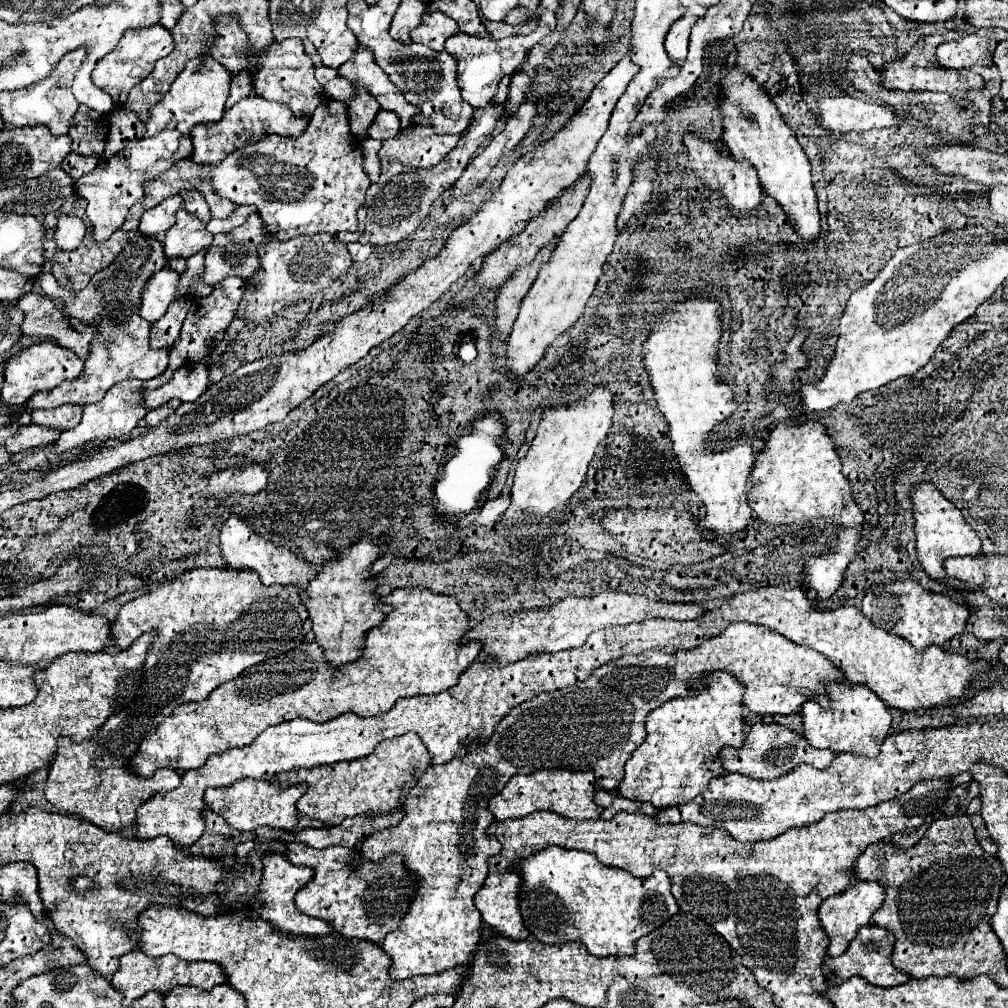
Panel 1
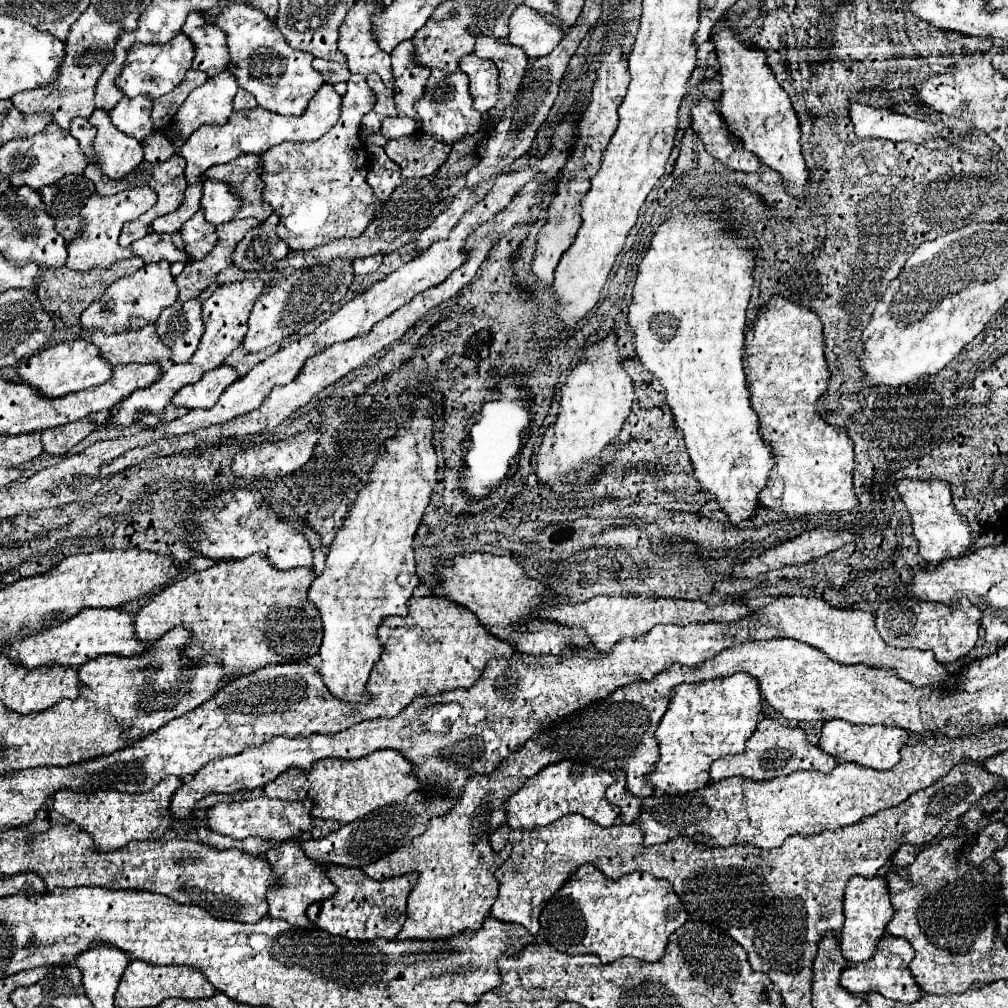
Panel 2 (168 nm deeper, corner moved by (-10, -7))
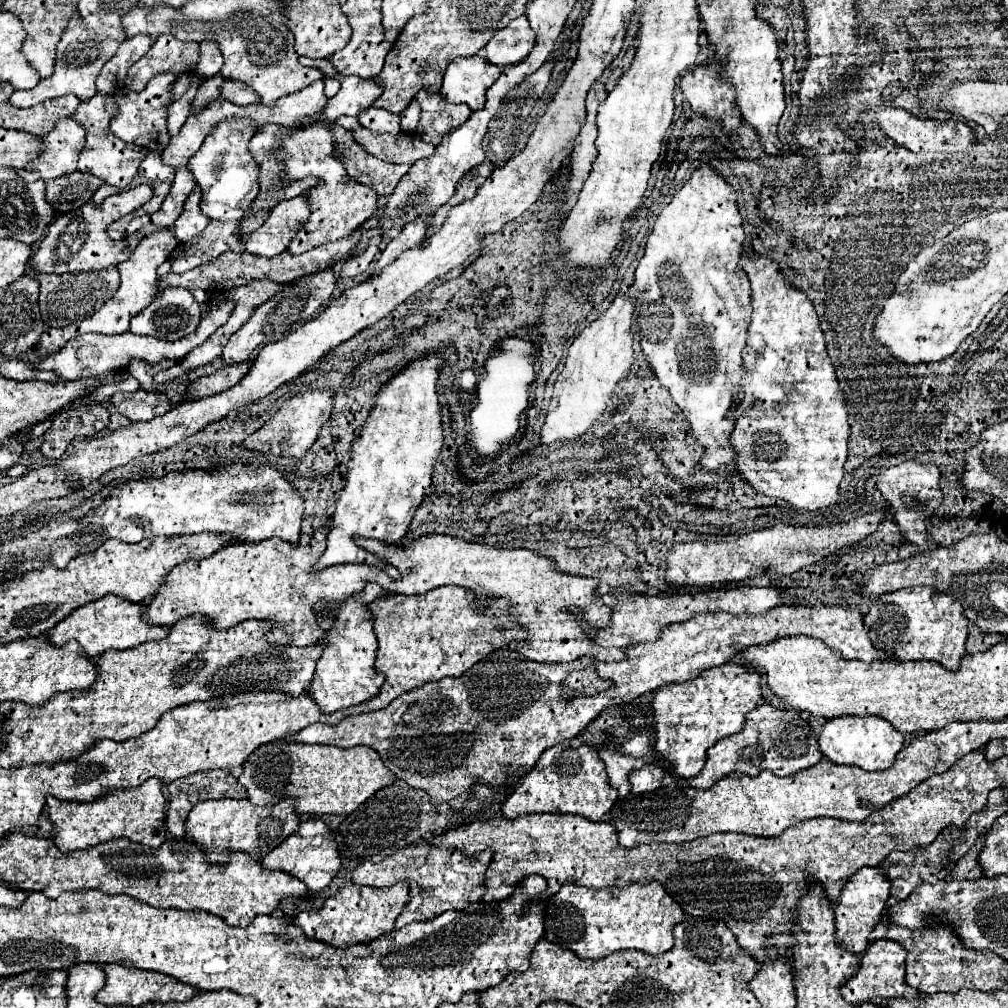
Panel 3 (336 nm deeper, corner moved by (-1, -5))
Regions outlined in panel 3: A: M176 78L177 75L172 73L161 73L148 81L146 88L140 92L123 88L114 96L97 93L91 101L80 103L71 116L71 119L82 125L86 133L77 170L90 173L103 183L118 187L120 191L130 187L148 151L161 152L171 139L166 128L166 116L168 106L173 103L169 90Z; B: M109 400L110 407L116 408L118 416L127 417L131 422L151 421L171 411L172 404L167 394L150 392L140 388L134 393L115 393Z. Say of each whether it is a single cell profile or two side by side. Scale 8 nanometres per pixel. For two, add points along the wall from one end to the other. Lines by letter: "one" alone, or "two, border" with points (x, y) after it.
A: two, border (113, 96), (116, 110), (109, 120), (109, 128), (120, 138), (149, 150)
B: one

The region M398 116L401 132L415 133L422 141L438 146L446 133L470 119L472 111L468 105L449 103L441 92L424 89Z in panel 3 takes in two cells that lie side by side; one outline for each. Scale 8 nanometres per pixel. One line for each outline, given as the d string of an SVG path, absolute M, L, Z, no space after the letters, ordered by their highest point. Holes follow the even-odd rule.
M420 90L415 95L421 116L415 134L428 143L438 146L446 133L466 123L472 111L468 105L449 103L441 92Z
M412 98L408 106L398 113L400 118L401 132L415 133L421 116L421 108L417 99Z

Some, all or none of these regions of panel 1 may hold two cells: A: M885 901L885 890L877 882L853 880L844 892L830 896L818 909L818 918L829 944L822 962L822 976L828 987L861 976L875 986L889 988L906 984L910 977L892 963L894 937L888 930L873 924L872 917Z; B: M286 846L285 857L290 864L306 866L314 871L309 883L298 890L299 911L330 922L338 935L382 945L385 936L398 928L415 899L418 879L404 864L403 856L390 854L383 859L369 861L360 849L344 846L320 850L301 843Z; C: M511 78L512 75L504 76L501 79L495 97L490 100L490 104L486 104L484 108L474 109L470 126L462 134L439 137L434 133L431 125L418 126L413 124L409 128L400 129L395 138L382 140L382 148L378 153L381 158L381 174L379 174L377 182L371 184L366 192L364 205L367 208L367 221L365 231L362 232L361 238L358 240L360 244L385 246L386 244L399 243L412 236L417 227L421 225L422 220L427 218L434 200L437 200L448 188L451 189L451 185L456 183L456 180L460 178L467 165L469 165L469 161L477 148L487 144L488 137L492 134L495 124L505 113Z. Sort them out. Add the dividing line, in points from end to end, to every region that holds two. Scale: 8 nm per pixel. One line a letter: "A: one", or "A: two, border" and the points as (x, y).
A: two, border (870, 923), (864, 925), (856, 933), (839, 955), (826, 955)
B: one
C: two, border (462, 134), (458, 142), (446, 155), (431, 167), (411, 167), (396, 159), (381, 158)

